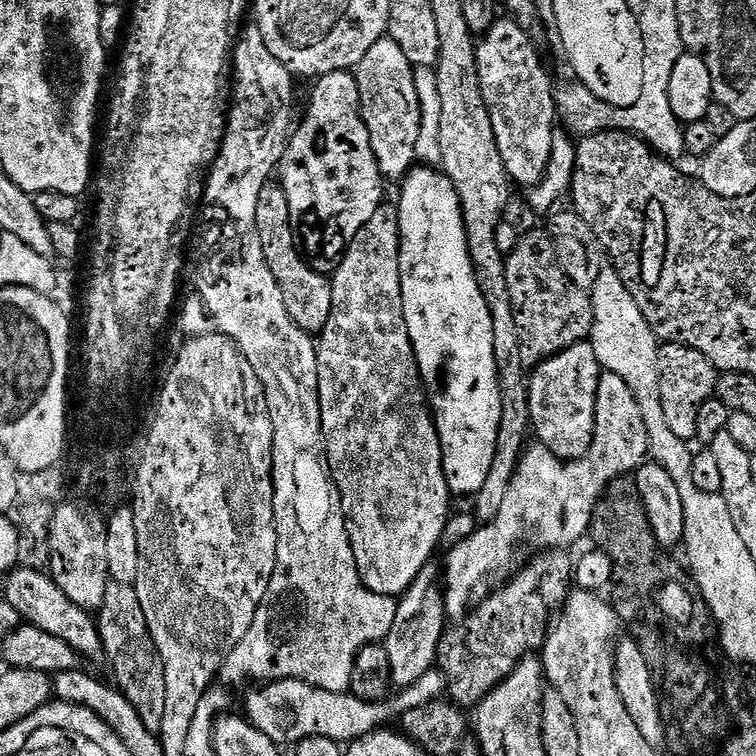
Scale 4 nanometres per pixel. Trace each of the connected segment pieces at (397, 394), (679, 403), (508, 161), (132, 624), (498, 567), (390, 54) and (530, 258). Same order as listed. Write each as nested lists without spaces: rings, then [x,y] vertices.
[[[383,204],[378,210],[374,212],[374,217],[370,218],[366,225],[362,226],[362,230],[355,235],[354,239],[348,244],[342,259],[335,265],[336,276],[331,277],[332,282],[332,313],[330,314],[330,322],[326,322],[323,332],[319,333],[318,343],[316,345],[316,361],[318,362],[318,390],[324,388],[324,405],[320,408],[328,408],[328,416],[320,416],[320,429],[322,434],[328,432],[328,437],[324,439],[324,454],[328,471],[332,477],[332,483],[335,491],[338,493],[338,508],[344,518],[344,528],[349,530],[352,528],[352,535],[349,536],[350,540],[356,540],[356,549],[354,549],[354,562],[360,560],[358,566],[358,574],[362,578],[362,582],[370,590],[374,590],[374,594],[382,594],[383,596],[391,596],[393,598],[400,598],[404,592],[415,582],[419,576],[419,571],[422,570],[426,564],[433,559],[436,555],[436,547],[440,544],[440,539],[444,536],[444,527],[448,524],[448,500],[450,501],[450,493],[448,491],[448,483],[446,482],[446,474],[444,473],[444,459],[442,458],[442,446],[440,439],[436,433],[436,422],[432,419],[432,410],[428,402],[428,393],[424,390],[424,379],[420,376],[420,367],[416,361],[416,355],[412,349],[410,342],[410,334],[406,330],[406,318],[404,317],[404,307],[402,306],[402,286],[400,285],[400,215],[399,209],[390,204]]]
[[[661,343],[658,348],[660,361],[660,397],[666,422],[678,438],[689,442],[696,440],[698,410],[704,402],[714,396],[718,370],[698,350],[685,344]]]
[[[511,18],[497,19],[487,32],[479,37],[476,45],[478,62],[478,82],[482,86],[482,98],[488,107],[490,122],[494,126],[494,138],[498,142],[498,154],[502,154],[504,168],[513,181],[527,186],[535,186],[548,170],[554,151],[554,133],[558,119],[553,92],[554,80],[544,69],[540,56],[536,53],[533,37]]]
[[[112,580],[106,586],[106,598],[98,610],[98,625],[103,655],[112,663],[115,687],[125,696],[142,718],[146,730],[159,734],[165,716],[166,675],[154,638],[146,626],[146,614],[135,587]]]
[[[601,371],[598,382],[598,398],[596,399],[596,429],[590,450],[581,460],[560,460],[544,444],[532,442],[523,449],[516,465],[516,473],[512,475],[510,486],[506,490],[506,498],[493,520],[487,521],[477,532],[469,534],[465,540],[460,540],[448,552],[448,561],[442,564],[442,593],[447,619],[459,622],[468,615],[473,607],[472,599],[476,591],[487,582],[491,576],[496,576],[516,556],[516,547],[520,544],[520,536],[541,544],[544,550],[564,550],[575,540],[589,535],[592,527],[592,511],[596,503],[604,495],[604,489],[611,480],[620,476],[635,473],[649,455],[648,431],[642,418],[642,410],[626,382],[618,378],[618,374]]]
[[[385,38],[374,42],[374,46],[370,46],[370,50],[366,50],[366,58],[362,58],[362,62],[354,69],[354,75],[358,82],[358,94],[360,95],[360,109],[364,115],[366,130],[370,130],[370,146],[374,146],[374,154],[378,158],[380,173],[388,182],[392,182],[392,180],[396,180],[395,182],[403,181],[417,163],[417,141],[415,139],[413,139],[414,141],[404,140],[404,80],[406,84],[404,68],[406,69],[406,61],[398,42]]]
[[[524,232],[505,262],[506,286],[520,339],[520,362],[528,370],[570,346],[585,343],[592,334],[591,295],[570,282],[556,261],[552,237],[540,232]]]

